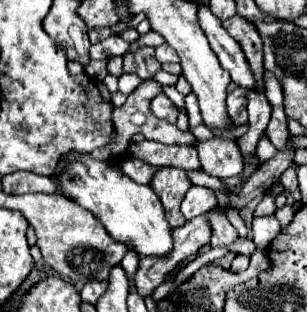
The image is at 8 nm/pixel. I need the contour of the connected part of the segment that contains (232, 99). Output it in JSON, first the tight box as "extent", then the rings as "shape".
{"extent":[226,86,250,126],"shape":[[[236,86],[234,92],[228,94],[226,98],[226,104],[228,104],[228,114],[232,116],[232,120],[236,120],[236,126],[240,124],[246,124],[248,122],[248,114],[246,114],[246,104],[248,104],[248,94],[250,90],[242,88],[242,86]]]}

